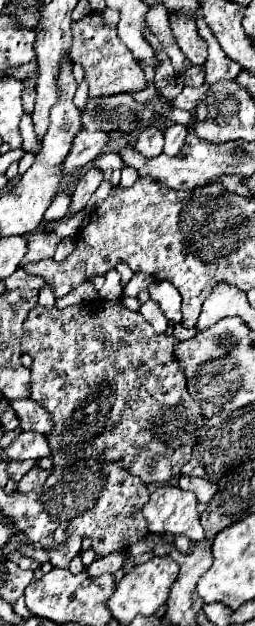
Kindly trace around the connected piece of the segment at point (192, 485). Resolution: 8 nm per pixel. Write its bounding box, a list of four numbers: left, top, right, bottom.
[179,476,217,504]

